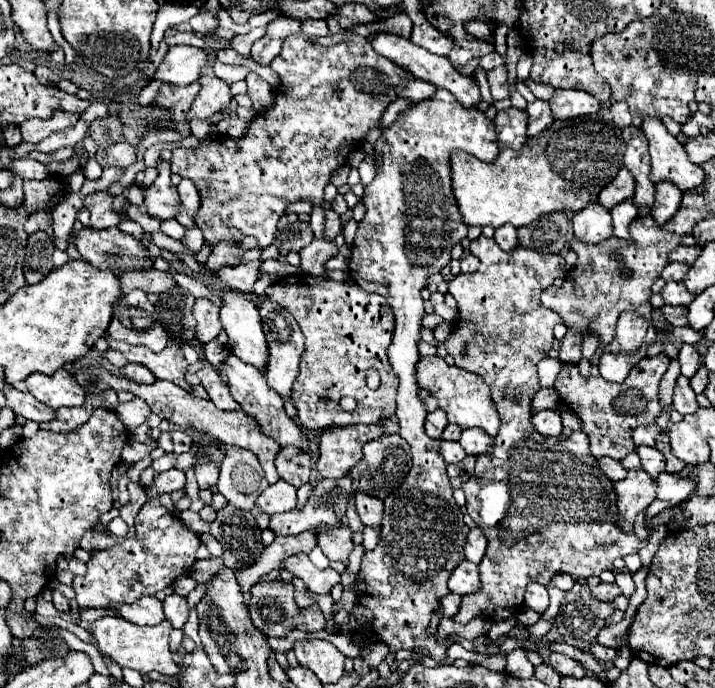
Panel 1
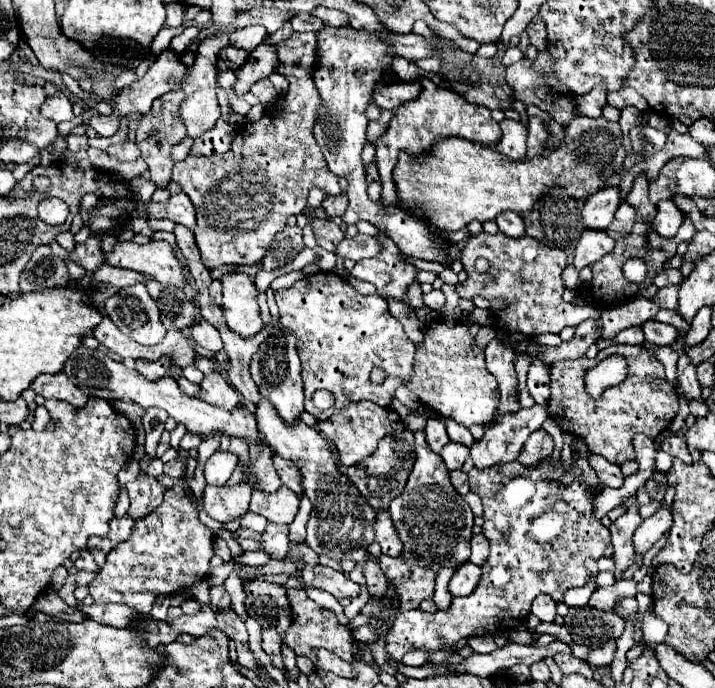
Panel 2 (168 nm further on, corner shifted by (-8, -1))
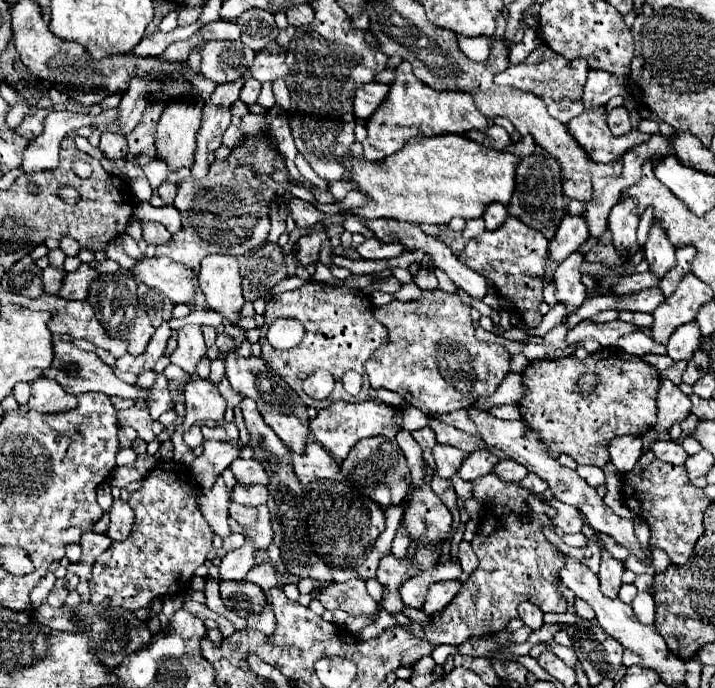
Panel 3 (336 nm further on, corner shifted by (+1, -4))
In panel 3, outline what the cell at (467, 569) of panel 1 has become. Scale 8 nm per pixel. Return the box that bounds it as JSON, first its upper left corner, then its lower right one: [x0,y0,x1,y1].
[423,580,461,616]

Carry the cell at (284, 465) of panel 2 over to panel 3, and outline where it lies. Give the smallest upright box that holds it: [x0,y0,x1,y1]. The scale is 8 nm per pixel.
[231,458,267,486]

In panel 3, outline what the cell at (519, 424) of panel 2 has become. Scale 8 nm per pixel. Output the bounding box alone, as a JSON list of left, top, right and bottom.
[459,450,499,480]

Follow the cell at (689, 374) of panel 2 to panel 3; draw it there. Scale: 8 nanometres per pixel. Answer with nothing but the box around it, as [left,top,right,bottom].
[653,380,691,434]

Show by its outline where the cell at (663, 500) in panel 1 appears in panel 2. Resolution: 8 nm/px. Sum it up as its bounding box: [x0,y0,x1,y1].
[632,505,672,553]

